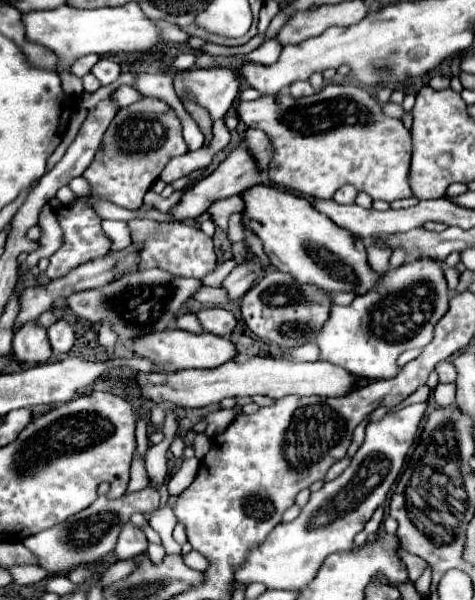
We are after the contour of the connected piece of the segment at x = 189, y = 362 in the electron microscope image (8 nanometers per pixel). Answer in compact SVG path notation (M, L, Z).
M162 330L162 332L150 332L150 334L142 334L140 338L134 338L134 342L130 344L134 354L148 358L156 364L156 370L184 370L184 368L216 368L228 360L234 358L236 350L234 344L218 334L210 334L210 332L202 332L202 334L194 334L194 332L186 332L186 330Z

